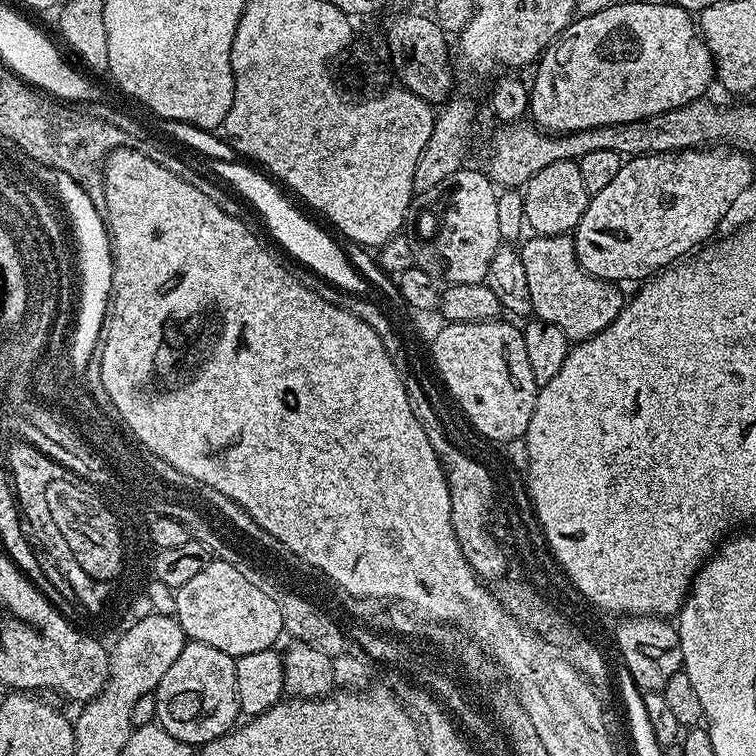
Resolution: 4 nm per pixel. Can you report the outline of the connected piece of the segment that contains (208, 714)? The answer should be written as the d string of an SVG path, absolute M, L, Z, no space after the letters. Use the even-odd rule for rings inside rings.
M188 640L174 666L162 674L162 682L158 682L154 695L155 723L187 744L209 744L211 740L231 732L237 723L236 716L241 715L236 657L214 646L206 646L206 642Z

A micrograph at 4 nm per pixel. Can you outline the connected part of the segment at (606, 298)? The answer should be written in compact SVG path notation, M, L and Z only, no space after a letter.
M532 234L529 237L528 241L525 239L519 245L518 251L523 269L526 270L535 319L558 326L558 330L562 330L562 334L566 334L572 342L589 340L594 334L613 324L626 303L626 296L620 293L621 285L591 276L578 262L576 242L571 235Z

